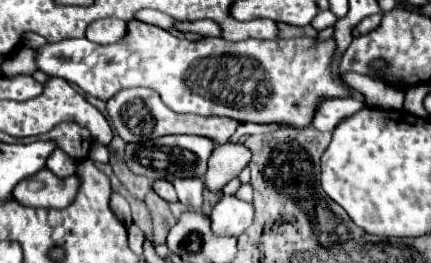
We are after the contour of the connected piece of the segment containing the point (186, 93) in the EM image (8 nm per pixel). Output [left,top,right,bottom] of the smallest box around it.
[36,22,348,128]

